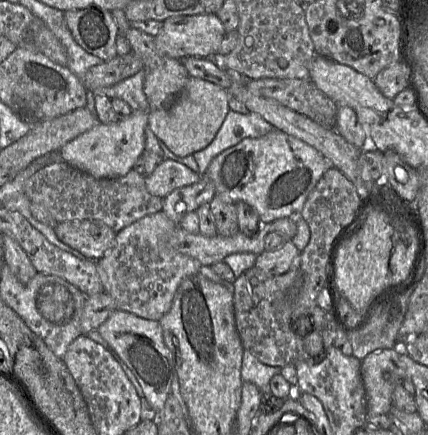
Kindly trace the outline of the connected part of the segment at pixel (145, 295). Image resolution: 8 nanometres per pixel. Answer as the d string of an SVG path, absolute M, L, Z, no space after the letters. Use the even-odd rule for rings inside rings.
M159 211L147 215L116 233L115 245L97 261L97 272L104 292L115 301L117 310L130 312L140 318L159 321L171 308L175 292L181 281L199 272L201 263L175 251L169 244L170 236L179 226Z

